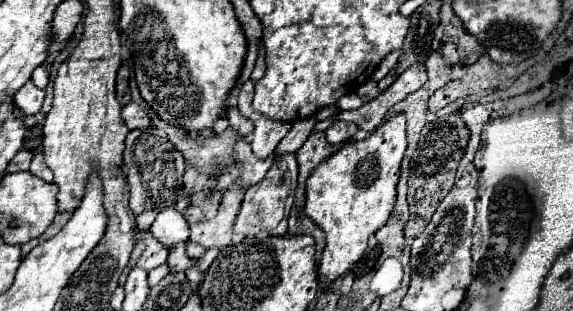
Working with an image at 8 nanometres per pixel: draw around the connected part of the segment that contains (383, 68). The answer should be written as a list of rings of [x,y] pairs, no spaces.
[[[391,51],[383,61],[381,61],[381,65],[377,67],[377,71],[373,72],[372,79],[376,82],[379,82],[389,71],[391,71],[391,67],[397,63],[397,59],[399,59],[399,51]]]

